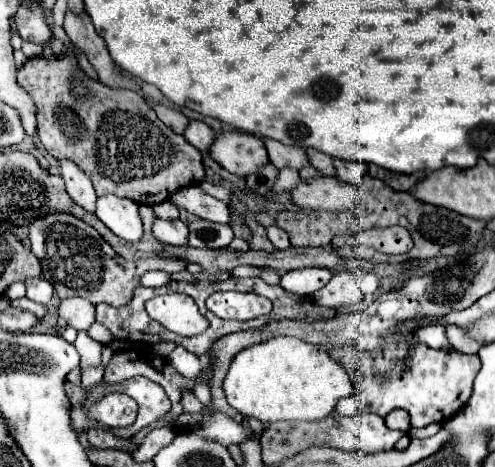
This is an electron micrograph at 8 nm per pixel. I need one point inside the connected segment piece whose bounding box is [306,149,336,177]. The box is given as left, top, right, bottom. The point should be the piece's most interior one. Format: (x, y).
(323, 163)

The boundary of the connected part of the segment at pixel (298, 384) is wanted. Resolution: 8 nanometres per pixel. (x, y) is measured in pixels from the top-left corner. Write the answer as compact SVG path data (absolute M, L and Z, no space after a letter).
M276 337L244 349L234 357L224 379L228 403L240 415L266 425L276 421L320 421L334 409L338 399L348 397L352 391L350 375L326 349L296 337Z

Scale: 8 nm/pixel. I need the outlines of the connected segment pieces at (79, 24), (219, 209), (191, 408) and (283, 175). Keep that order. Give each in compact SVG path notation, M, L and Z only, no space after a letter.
M68 11L66 19L64 19L64 31L72 39L72 43L86 53L90 65L96 69L96 73L100 75L100 81L104 85L120 87L120 89L134 89L140 93L140 87L136 85L134 79L122 77L116 71L116 65L110 59L110 53L104 45L104 39L94 31L94 25L86 13L82 17L78 17L78 15Z
M188 185L174 191L170 195L170 203L174 203L178 209L186 209L188 213L212 223L228 223L230 219L228 205L204 193L200 185Z
M184 391L182 394L181 404L184 411L190 414L197 414L203 409L203 405L197 397L190 391Z
M282 169L278 175L278 181L272 187L272 193L288 193L292 191L300 181L300 175L296 173L296 169Z

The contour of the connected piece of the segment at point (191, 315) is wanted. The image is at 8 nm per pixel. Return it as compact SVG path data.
M172 293L154 297L148 301L146 311L152 319L178 335L196 335L208 327L208 321L200 315L196 303L188 295Z

